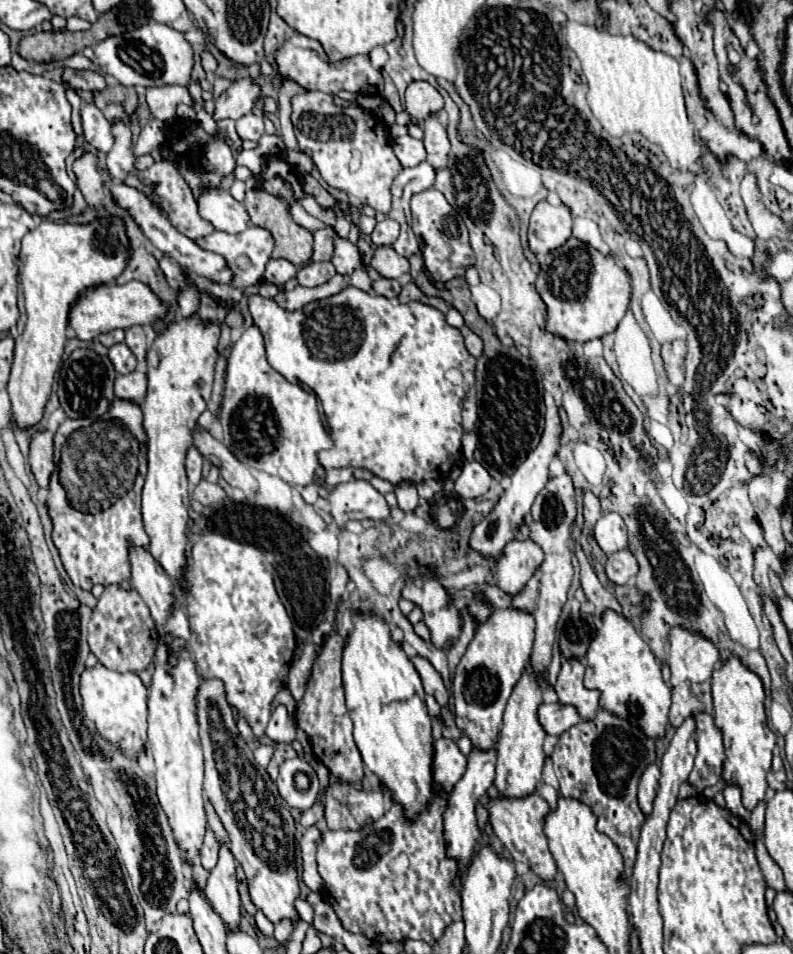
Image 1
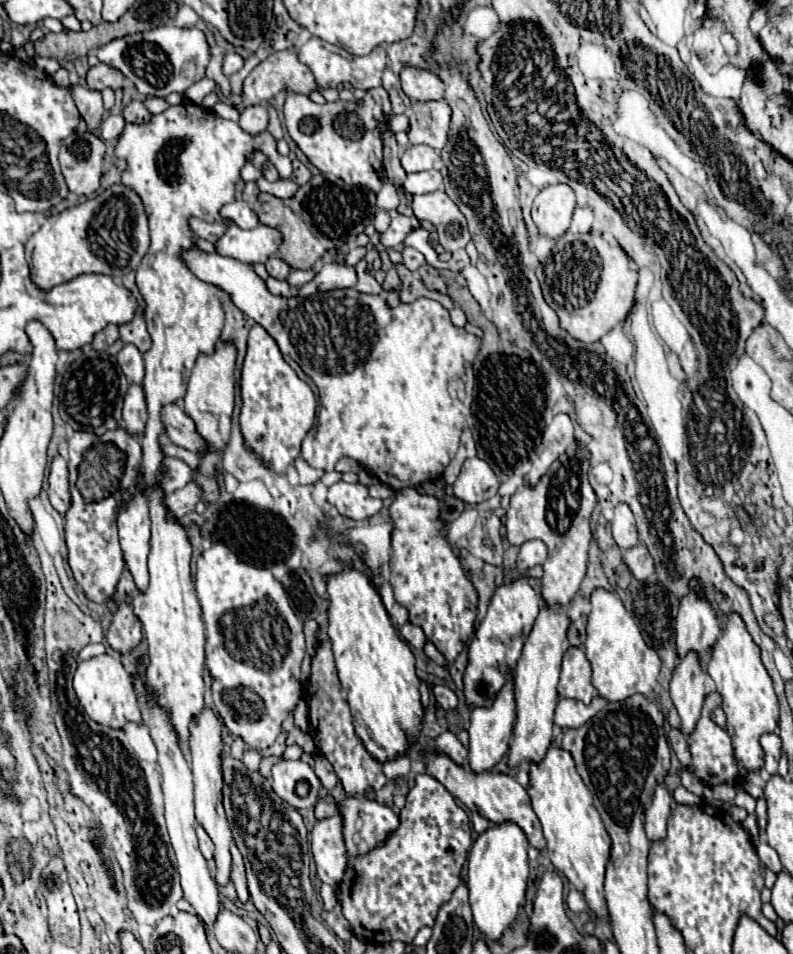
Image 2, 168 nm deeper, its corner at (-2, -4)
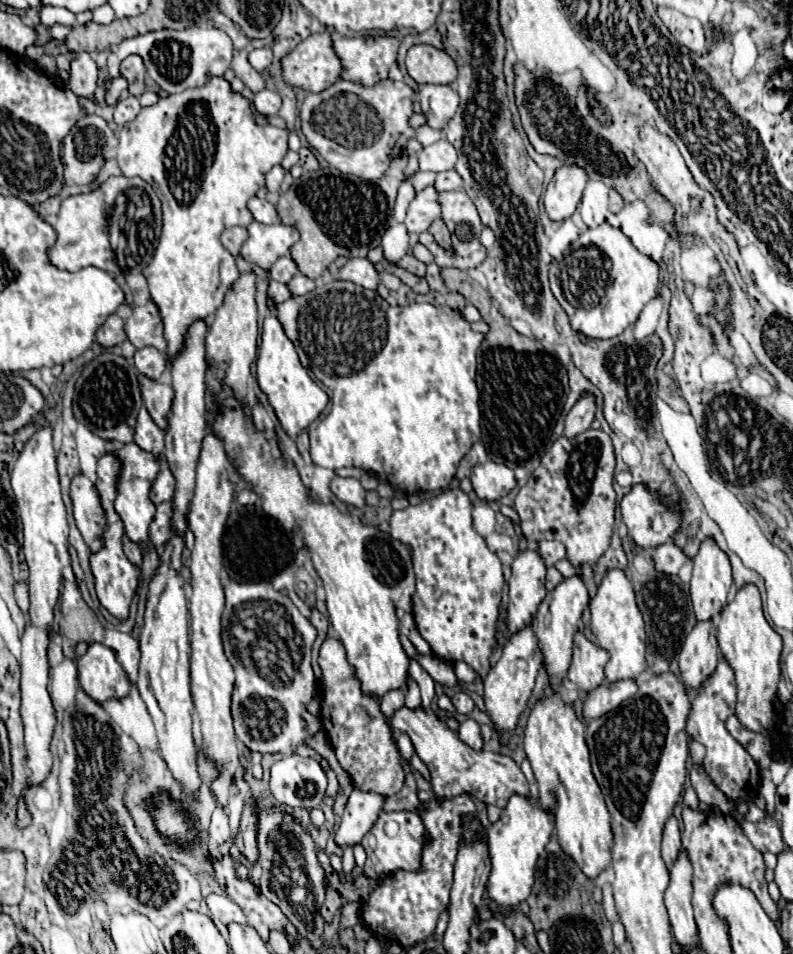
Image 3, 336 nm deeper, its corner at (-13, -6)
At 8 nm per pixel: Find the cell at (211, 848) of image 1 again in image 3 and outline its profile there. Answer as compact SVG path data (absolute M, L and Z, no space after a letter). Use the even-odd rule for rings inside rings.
M216 807L214 813L212 813L212 821L210 821L210 829L208 829L208 835L212 839L212 843L220 845L224 843L226 839L230 839L230 823L228 823L228 815L224 811L224 807Z

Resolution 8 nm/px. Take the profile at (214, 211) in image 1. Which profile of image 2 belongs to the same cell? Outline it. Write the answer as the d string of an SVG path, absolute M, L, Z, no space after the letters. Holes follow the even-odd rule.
M233 201L229 205L221 207L221 217L241 229L253 229L259 225L257 215L251 211L251 207L245 201Z

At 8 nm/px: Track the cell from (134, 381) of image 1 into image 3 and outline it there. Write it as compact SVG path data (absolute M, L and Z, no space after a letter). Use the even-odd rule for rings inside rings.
M146 407L140 409L138 423L136 423L136 433L134 433L134 443L140 449L148 451L154 459L158 459L164 451L164 431L160 427L156 427L156 423L148 415Z

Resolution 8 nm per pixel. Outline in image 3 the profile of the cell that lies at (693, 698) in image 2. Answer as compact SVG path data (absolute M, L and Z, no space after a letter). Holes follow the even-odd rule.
M712 619L698 621L688 633L682 651L680 651L680 677L686 687L696 693L706 677L718 665L718 643L716 643L716 625Z

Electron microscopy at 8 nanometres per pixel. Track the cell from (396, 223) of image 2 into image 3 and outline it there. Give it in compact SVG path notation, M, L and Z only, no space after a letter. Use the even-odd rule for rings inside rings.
M428 185L420 193L416 193L414 201L408 207L406 215L406 227L410 233L422 233L428 231L430 223L440 217L440 203L438 203L438 191L436 187Z

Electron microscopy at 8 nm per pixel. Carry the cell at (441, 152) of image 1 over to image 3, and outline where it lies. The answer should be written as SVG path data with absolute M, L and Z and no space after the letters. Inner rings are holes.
M424 83L418 89L418 97L432 129L442 129L458 109L458 95L452 85L440 87L434 83Z

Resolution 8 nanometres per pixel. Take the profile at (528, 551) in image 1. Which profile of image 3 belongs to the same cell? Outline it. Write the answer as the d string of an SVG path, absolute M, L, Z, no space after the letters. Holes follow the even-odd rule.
M540 541L538 547L540 547L538 551L544 557L546 567L552 567L556 561L560 561L560 559L566 557L566 551L564 551L564 545L562 543L556 543L556 541Z

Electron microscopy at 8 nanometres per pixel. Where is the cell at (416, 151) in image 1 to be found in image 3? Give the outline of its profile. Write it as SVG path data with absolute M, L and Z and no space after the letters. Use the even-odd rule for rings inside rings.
M440 139L428 147L422 149L422 153L418 155L420 161L420 171L448 171L456 165L456 149L452 147L452 143L448 143L446 139Z

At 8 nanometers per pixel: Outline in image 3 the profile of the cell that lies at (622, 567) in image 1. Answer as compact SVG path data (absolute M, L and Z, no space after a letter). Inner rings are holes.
M668 541L660 547L656 547L654 551L654 563L656 569L666 573L666 575L674 575L678 573L678 569L688 561L688 557L684 555L684 551L680 551L680 547L676 547L674 541Z

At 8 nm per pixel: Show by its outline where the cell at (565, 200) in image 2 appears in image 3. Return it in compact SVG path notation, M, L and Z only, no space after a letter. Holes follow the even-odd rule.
M564 163L560 169L556 169L544 193L546 213L552 221L564 221L572 217L582 199L586 179L586 171L574 163Z

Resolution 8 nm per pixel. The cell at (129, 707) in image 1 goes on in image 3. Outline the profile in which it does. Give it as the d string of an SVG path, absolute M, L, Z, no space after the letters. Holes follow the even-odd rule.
M88 643L88 651L76 659L76 667L82 689L96 701L120 699L130 691L130 683L114 651L102 643Z

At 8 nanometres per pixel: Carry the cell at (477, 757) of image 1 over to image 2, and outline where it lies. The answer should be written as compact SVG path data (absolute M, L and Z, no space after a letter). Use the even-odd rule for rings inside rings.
M509 679L489 709L471 711L471 727L469 727L469 767L471 771L475 773L493 771L493 767L505 757L509 749L509 741L511 741L513 721L515 721L515 701L513 701L513 681Z

